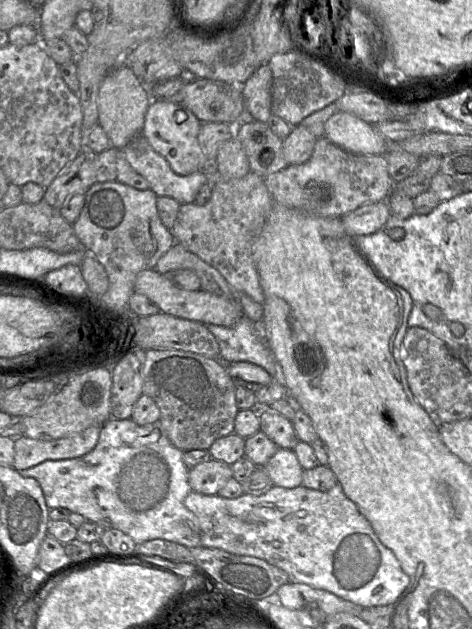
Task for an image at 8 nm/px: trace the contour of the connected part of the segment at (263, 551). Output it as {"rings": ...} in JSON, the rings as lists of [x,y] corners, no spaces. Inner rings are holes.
{"rings":[[[110,418],[101,428],[96,447],[85,456],[74,459],[47,460],[33,467],[18,471],[23,477],[32,477],[38,481],[49,509],[67,508],[71,513],[78,513],[82,515],[86,521],[96,523],[104,529],[117,529],[122,531],[130,536],[136,545],[153,539],[163,539],[186,547],[202,546],[217,548],[235,555],[257,557],[284,570],[288,574],[290,582],[304,583],[317,589],[326,590],[362,608],[393,605],[407,589],[410,583],[410,577],[403,571],[393,551],[381,543],[370,522],[362,515],[357,505],[345,495],[339,483],[325,492],[307,488],[302,485],[295,488],[284,488],[273,485],[271,489],[260,496],[243,493],[238,498],[228,499],[219,495],[206,495],[191,491],[188,482],[189,470],[190,469],[188,469],[184,463],[183,452],[172,445],[159,422],[139,426],[131,419],[116,420]]]}

